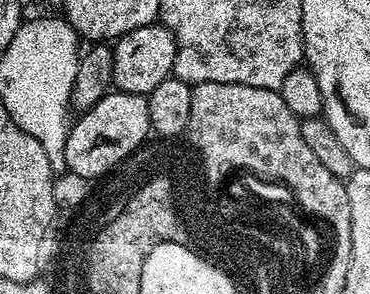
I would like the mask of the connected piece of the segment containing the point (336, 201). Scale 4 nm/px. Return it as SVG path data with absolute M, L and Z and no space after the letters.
M201 83L191 90L193 95L193 111L189 111L191 133L194 145L202 150L203 157L207 157L207 169L211 169L211 177L222 177L223 173L232 166L248 165L261 173L268 173L271 177L287 180L288 184L299 193L299 201L307 205L307 209L315 209L315 213L323 213L331 225L335 225L335 233L339 233L339 257L347 257L347 211L349 209L349 195L344 178L333 175L321 164L317 155L301 135L300 118L285 107L285 99L281 99L279 92L265 87L245 87L241 83Z

